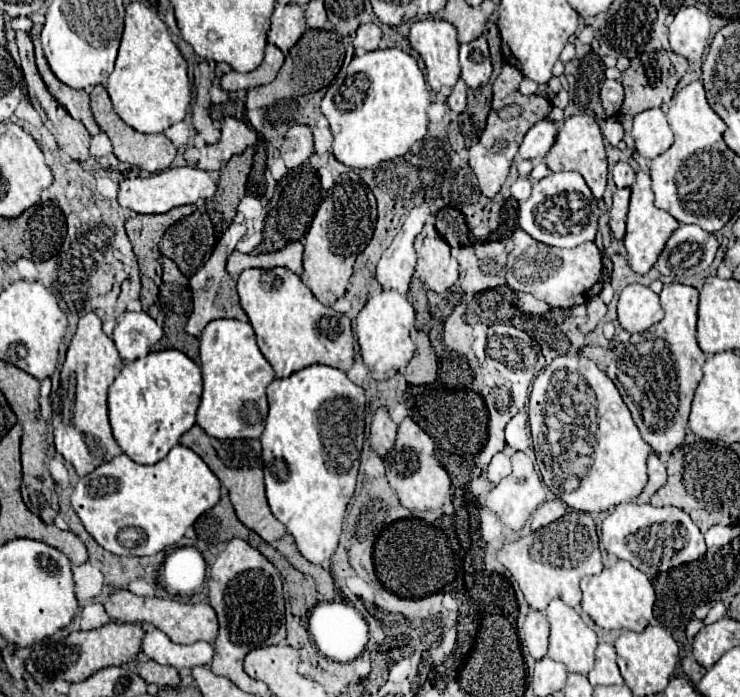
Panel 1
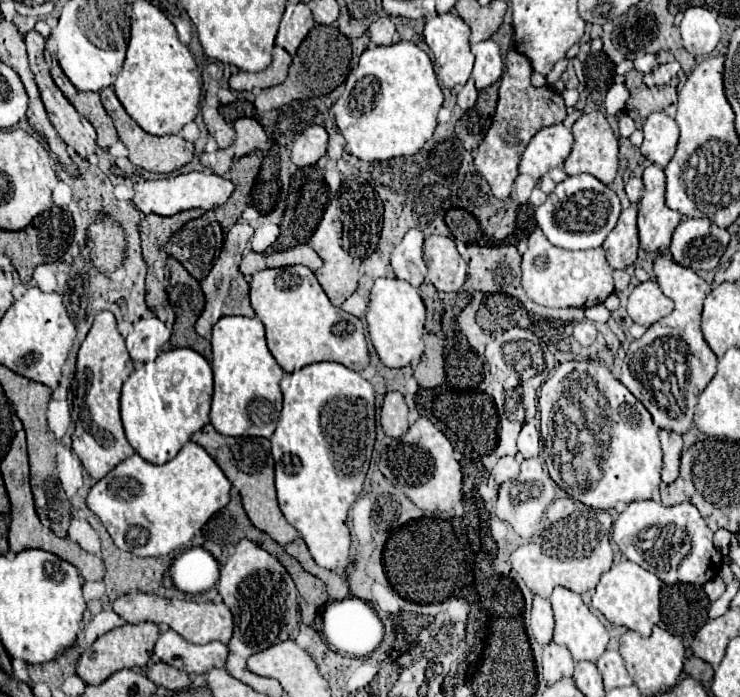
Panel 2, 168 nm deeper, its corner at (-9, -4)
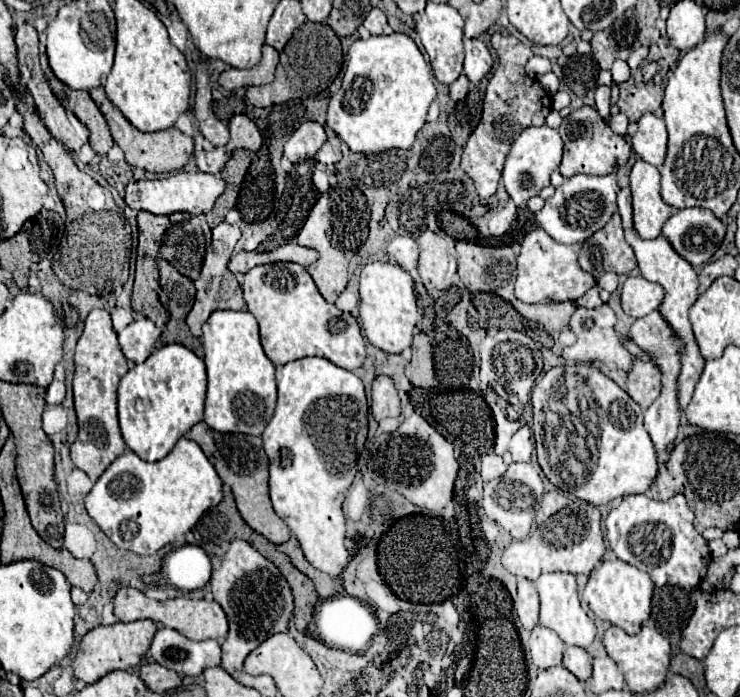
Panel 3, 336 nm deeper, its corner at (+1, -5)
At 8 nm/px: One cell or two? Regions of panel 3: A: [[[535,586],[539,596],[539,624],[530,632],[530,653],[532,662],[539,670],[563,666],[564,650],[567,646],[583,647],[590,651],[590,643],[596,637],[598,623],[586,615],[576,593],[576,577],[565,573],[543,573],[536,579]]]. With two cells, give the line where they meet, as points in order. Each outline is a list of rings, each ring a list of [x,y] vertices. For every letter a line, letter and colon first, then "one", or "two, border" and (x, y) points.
A: two, border (539, 624), (553, 630), (567, 645)

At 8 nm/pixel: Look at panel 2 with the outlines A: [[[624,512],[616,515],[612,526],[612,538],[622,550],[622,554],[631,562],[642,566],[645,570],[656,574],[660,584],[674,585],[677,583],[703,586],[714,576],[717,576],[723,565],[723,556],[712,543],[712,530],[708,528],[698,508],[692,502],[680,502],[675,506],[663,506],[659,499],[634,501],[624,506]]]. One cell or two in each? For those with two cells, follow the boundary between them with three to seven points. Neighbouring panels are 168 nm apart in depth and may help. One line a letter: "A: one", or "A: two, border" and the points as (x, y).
A: one

